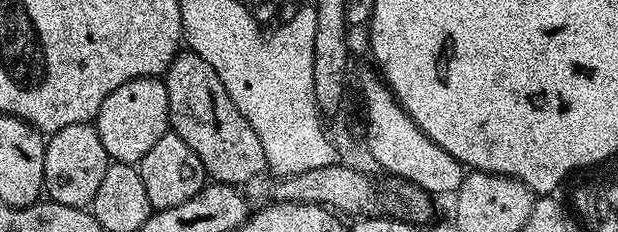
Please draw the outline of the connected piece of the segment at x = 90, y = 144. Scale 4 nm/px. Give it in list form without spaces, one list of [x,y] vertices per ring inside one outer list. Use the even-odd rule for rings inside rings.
[[[75,123],[52,134],[45,143],[45,188],[48,200],[58,201],[67,207],[85,209],[92,206],[95,195],[107,175],[111,158],[99,139],[93,123]]]

